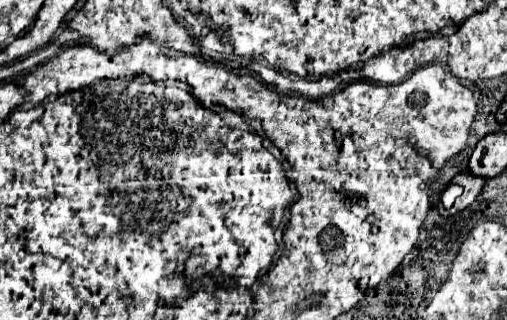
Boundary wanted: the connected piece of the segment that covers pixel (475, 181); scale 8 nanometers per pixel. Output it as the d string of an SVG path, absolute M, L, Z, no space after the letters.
M460 173L460 175L456 175L456 177L452 179L452 183L456 183L456 185L460 185L460 187L464 187L464 193L462 193L462 197L458 197L458 199L456 199L456 203L454 203L450 209L438 207L438 211L440 211L440 215L442 215L442 217L452 217L452 215L460 213L462 209L466 209L468 205L472 205L472 203L476 201L478 193L482 191L482 187L484 187L484 183L486 183L486 181L482 181L480 177L470 177L468 173Z

